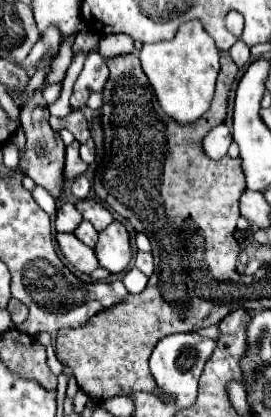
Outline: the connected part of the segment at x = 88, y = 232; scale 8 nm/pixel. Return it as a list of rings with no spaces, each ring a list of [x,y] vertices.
[[[81,221],[81,225],[75,229],[75,235],[89,247],[93,247],[97,243],[97,231],[89,221]]]

